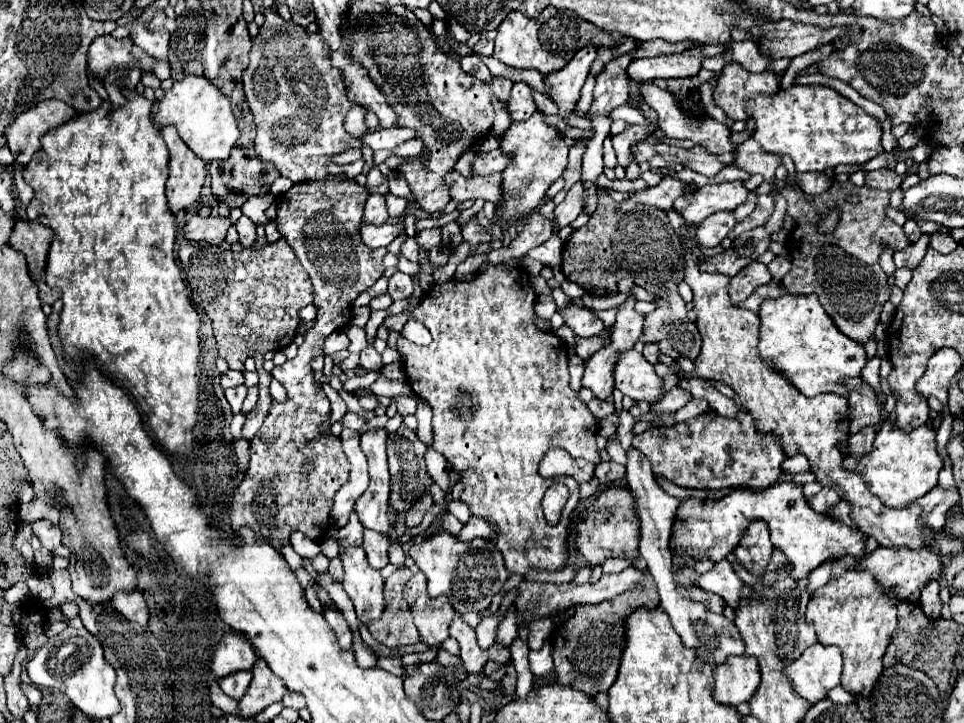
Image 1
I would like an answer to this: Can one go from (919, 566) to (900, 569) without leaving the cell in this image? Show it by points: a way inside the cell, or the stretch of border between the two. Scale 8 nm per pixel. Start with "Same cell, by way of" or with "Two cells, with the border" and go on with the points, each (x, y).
Same cell, by way of (911, 575)

